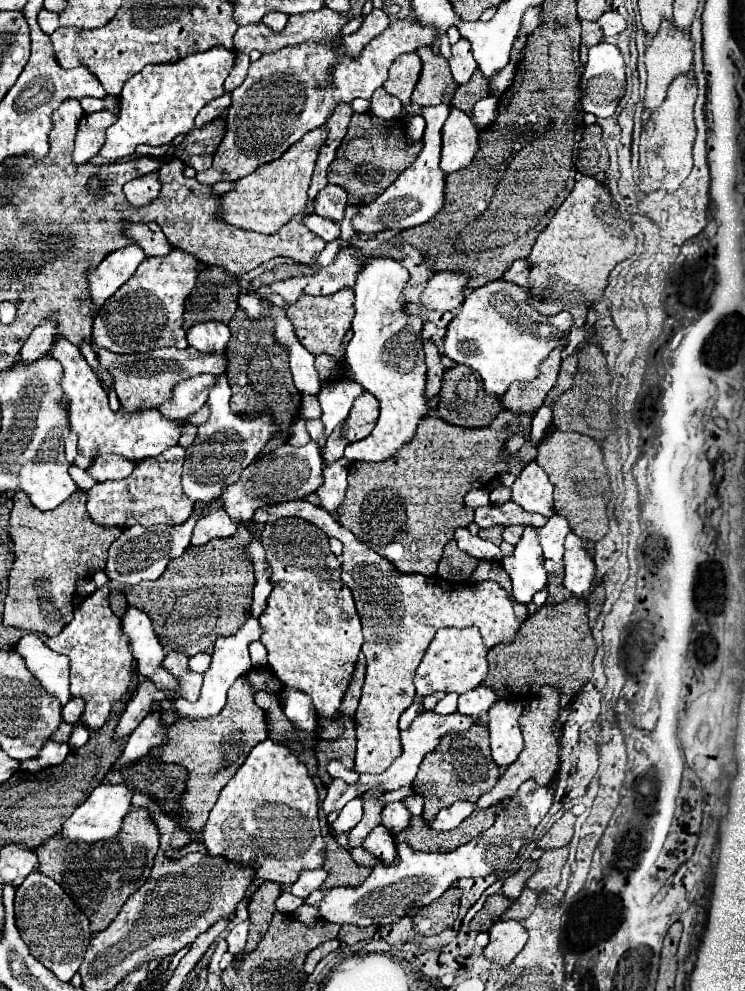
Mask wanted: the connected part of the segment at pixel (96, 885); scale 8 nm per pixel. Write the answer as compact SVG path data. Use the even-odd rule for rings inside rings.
M134 807L126 815L122 831L110 839L98 843L72 843L62 833L56 833L34 851L38 853L38 871L62 885L70 899L90 919L92 931L98 933L116 919L126 899L146 883L158 853L158 841L160 831L152 821L150 811Z

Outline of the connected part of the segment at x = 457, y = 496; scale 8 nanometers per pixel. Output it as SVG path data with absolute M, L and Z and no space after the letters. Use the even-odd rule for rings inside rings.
M502 411L498 413L498 417L494 419L494 423L490 427L484 427L484 429L468 429L468 427L458 427L458 425L450 425L450 423L444 423L442 419L438 417L426 417L420 425L418 425L418 433L414 437L414 441L410 441L406 447L402 447L402 451L394 457L394 459L388 459L386 463L352 463L350 465L350 473L348 473L348 491L346 491L346 497L344 497L344 503L338 507L338 521L342 525L346 525L360 541L364 541L370 549L374 549L378 555L386 557L400 573L420 573L420 575L434 575L436 573L436 567L438 567L438 561L442 559L442 551L444 547L454 539L454 529L460 527L460 525L470 525L474 521L474 509L472 507L466 507L464 505L464 495L472 489L486 489L494 477L500 477L502 473L514 473L518 475L528 463L536 461L536 455L538 455L538 445L534 445L530 441L530 427L532 427L532 417L534 415L518 415L518 413L512 413L512 411ZM516 431L524 431L528 437L524 441L524 445L514 453L510 455L508 459L502 457L502 451L504 451L504 443L510 435L514 435Z

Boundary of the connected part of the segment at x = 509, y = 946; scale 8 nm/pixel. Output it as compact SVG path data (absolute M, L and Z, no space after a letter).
M498 921L494 927L490 927L488 933L490 943L484 949L484 955L502 967L512 963L528 939L524 925L518 921Z

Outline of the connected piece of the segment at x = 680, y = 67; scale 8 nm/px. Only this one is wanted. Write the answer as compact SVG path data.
M664 19L658 33L652 37L648 49L646 49L646 69L648 69L648 87L646 87L646 101L644 107L648 111L654 111L654 107L658 107L662 103L662 99L666 97L666 89L668 85L674 81L676 75L680 73L688 73L690 65L692 65L692 39L688 31L678 29L672 21Z

